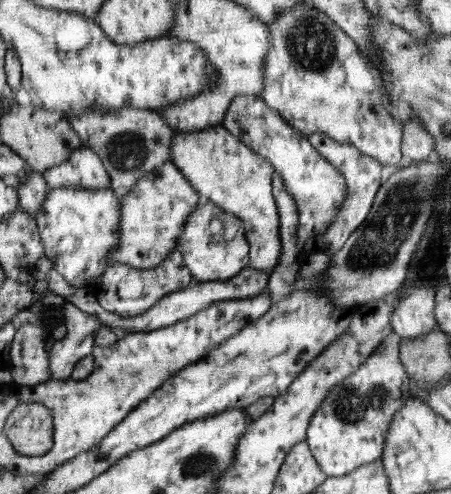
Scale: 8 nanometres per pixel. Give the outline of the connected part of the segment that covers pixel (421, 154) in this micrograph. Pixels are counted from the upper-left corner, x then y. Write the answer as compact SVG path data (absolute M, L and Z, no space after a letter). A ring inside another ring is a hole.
M413 117L402 129L401 156L411 158L413 163L428 159L433 153L434 138L422 129Z

